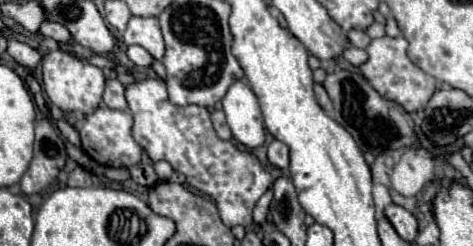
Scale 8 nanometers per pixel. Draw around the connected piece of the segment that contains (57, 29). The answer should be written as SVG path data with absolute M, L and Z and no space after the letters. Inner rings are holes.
M43 22L41 24L41 34L47 36L47 38L53 38L57 40L59 44L65 44L65 46L73 46L73 38L69 34L69 30L63 26L63 24L55 24L55 22Z

